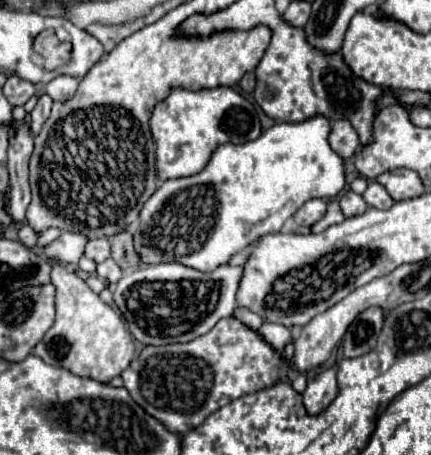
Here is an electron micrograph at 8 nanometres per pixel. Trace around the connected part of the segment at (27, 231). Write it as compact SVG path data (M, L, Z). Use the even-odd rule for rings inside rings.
M24 225L24 227L20 229L20 243L24 243L24 247L34 249L36 239L38 239L38 233L36 233L30 225Z

